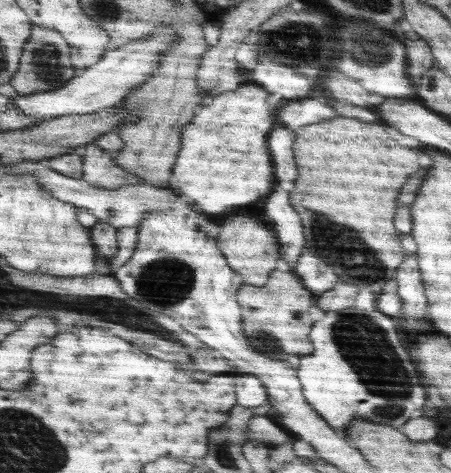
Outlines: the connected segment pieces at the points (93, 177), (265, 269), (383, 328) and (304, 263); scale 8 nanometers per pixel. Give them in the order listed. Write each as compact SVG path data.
M94 142L84 145L83 179L92 186L117 189L124 185L144 183L139 176L125 172L107 151L100 149Z
M224 216L224 222L220 226L222 228L217 245L226 256L232 270L240 272L246 284L264 286L268 274L276 268L276 262L280 258L280 244L276 240L275 232L248 216Z
M351 306L340 312L326 312L322 320L318 320L310 334L310 340L314 344L314 352L300 358L298 366L298 378L302 382L302 394L312 404L312 408L332 424L332 428L345 434L344 428L352 418L364 418L378 424L394 426L400 430L400 426L414 418L416 410L420 410L426 404L426 390L420 384L418 372L414 370L414 364L398 340L398 318L390 318L376 308L373 311Z
M304 252L300 256L294 272L302 278L306 288L312 292L326 292L338 282L332 266L324 264L320 258L312 256L310 252Z

